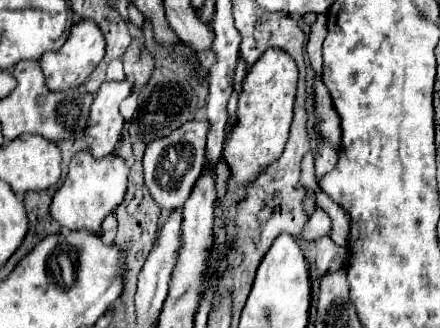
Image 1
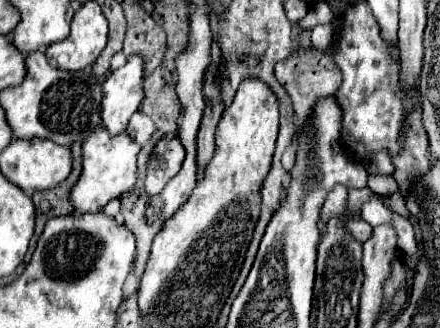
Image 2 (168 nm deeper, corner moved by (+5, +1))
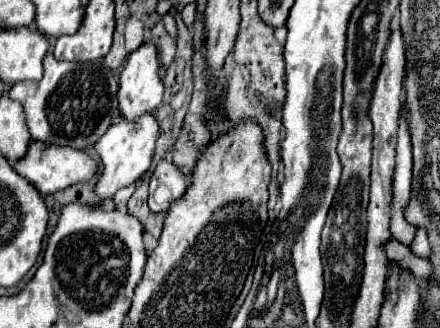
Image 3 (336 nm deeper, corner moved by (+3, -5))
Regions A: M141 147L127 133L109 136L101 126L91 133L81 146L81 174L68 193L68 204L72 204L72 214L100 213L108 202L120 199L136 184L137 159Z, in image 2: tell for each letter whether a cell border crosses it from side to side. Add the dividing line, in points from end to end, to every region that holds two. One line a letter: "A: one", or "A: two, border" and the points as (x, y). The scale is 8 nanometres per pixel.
A: one

